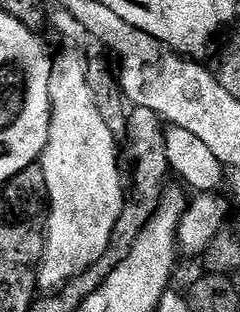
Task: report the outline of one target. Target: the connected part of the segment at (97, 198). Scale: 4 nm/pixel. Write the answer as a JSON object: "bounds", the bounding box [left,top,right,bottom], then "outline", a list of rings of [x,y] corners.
{"bounds":[38,46,124,294],"outline":[[[74,46],[63,47],[63,52],[53,57],[54,65],[52,66],[52,78],[48,82],[48,94],[50,95],[50,133],[48,134],[48,142],[46,149],[42,152],[40,163],[44,170],[44,182],[48,182],[48,217],[50,221],[44,227],[44,239],[46,241],[46,249],[42,255],[42,265],[38,268],[38,287],[43,293],[53,294],[62,288],[70,280],[76,278],[80,274],[84,274],[84,270],[88,270],[96,262],[100,262],[100,258],[106,255],[112,234],[116,230],[116,222],[120,218],[124,207],[124,172],[120,167],[120,144],[112,134],[112,130],[108,130],[108,124],[104,122],[104,118],[100,118],[100,110],[96,110],[96,98],[92,98],[92,86],[88,86],[88,70],[90,69],[90,60],[85,51],[79,50]]]}

